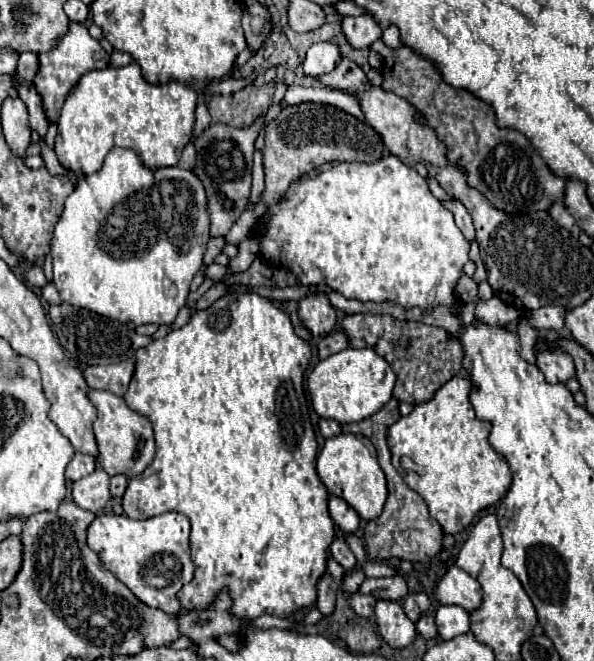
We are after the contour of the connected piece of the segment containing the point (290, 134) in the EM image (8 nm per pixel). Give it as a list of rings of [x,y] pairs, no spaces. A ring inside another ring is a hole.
[[[301,103],[301,105],[293,105],[293,107],[285,107],[281,109],[281,113],[267,123],[265,127],[265,147],[263,147],[263,167],[265,167],[265,195],[263,195],[263,203],[253,211],[253,215],[247,215],[249,219],[239,217],[231,231],[225,235],[225,241],[231,245],[239,245],[247,233],[251,231],[251,227],[255,225],[255,217],[259,217],[267,205],[277,203],[277,199],[289,189],[291,181],[295,181],[297,177],[315,171],[317,167],[321,167],[327,161],[355,161],[355,163],[371,163],[381,159],[383,155],[383,141],[381,137],[363,121],[355,119],[353,115],[333,107],[333,105],[321,105],[321,103]]]

